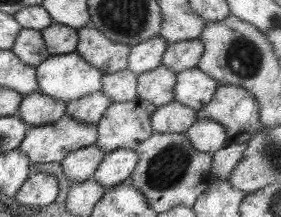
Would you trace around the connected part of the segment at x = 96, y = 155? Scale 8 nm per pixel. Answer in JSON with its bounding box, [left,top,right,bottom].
[59,145,104,184]

